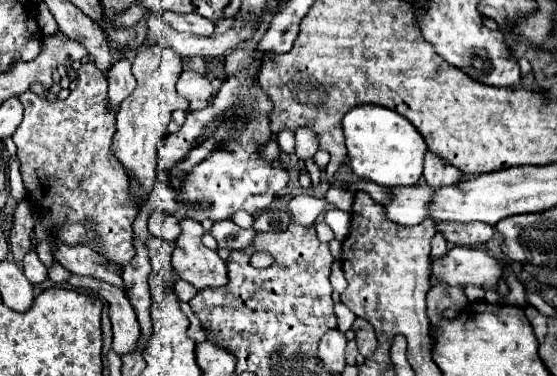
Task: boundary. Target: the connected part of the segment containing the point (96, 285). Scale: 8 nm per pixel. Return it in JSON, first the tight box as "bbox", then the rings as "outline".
{"bbox":[68,275,139,355],"outline":[[[71,275],[68,279],[70,285],[95,291],[103,301],[109,303],[109,317],[113,325],[113,349],[119,355],[129,353],[139,337],[139,323],[135,317],[135,311],[131,303],[125,297],[125,291],[121,287],[115,287],[111,283],[105,283],[97,277],[81,277]]]}

